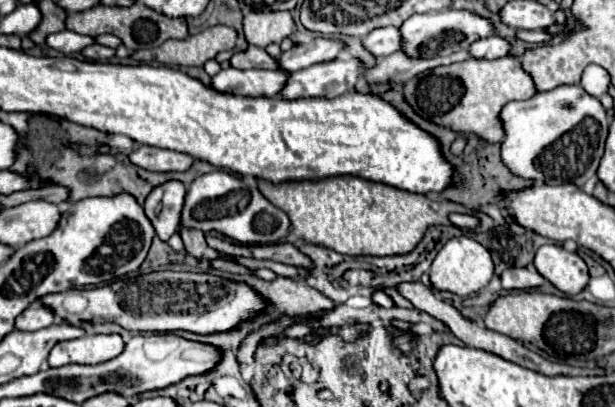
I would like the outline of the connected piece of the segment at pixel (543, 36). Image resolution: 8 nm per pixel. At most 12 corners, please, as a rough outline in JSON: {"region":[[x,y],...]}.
{"region":[[518,31],[518,39],[528,43],[548,43],[548,31]]}

